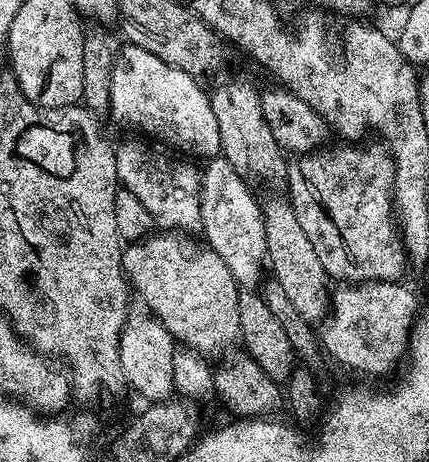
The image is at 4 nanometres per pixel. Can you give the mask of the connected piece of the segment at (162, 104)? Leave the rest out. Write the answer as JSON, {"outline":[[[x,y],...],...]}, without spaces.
{"outline":[[[121,46],[110,81],[111,118],[114,117],[122,126],[129,127],[132,130],[129,132],[139,133],[153,140],[161,139],[162,142],[177,147],[180,150],[177,152],[185,156],[219,156],[221,149],[218,121],[214,121],[209,92],[203,91],[199,85],[201,84],[196,77],[188,76],[181,69],[166,64],[146,49]]]}

